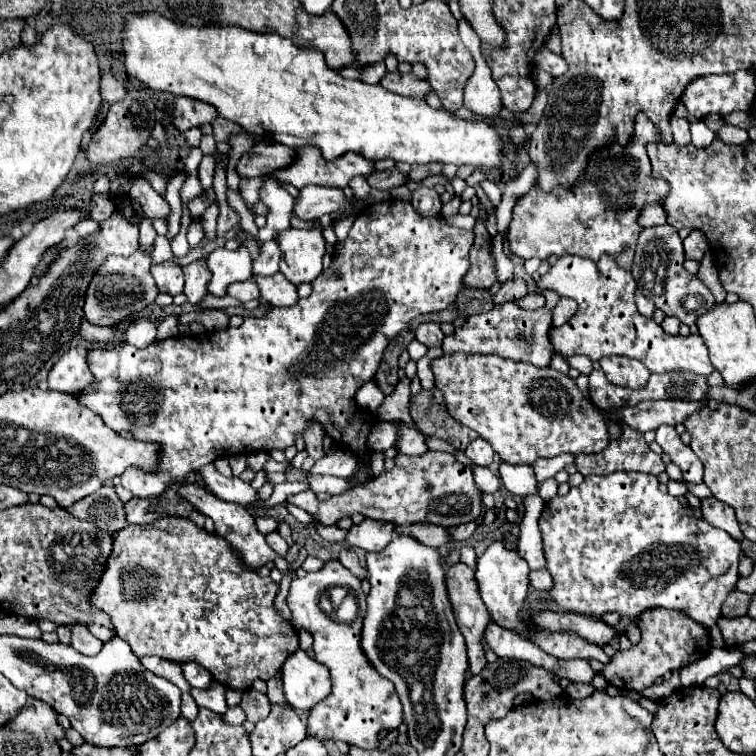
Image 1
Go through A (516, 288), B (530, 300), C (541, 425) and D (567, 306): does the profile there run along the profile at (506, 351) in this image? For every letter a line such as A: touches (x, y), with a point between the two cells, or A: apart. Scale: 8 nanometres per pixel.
A: touches (505, 302)
B: touches (528, 309)
C: touches (498, 355)
D: touches (551, 319)

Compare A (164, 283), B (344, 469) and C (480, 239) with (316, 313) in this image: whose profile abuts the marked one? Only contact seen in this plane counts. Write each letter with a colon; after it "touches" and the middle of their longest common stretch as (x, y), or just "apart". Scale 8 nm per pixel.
A: apart
B: touches (350, 451)
C: touches (469, 259)

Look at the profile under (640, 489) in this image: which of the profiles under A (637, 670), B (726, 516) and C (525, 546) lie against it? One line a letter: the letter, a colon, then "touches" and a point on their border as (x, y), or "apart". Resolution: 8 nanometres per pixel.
A: touches (679, 612)
B: touches (721, 529)
C: touches (540, 535)

